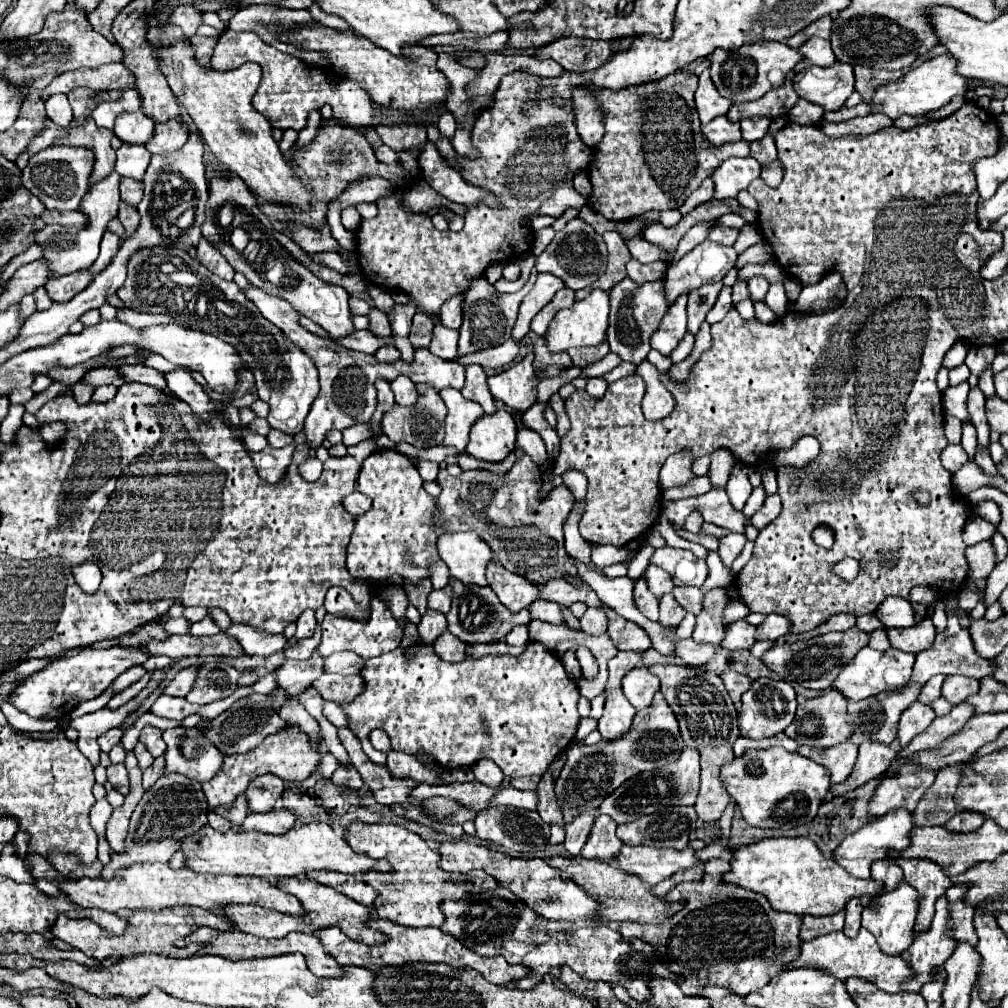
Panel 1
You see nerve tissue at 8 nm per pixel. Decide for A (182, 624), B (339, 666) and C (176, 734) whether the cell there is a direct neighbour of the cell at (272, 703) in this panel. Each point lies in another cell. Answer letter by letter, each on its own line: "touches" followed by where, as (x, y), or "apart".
A: apart
B: apart
C: touches (213, 743)

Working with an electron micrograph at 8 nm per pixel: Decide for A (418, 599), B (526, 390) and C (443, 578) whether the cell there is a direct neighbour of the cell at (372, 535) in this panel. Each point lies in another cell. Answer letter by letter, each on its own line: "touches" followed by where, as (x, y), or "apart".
A: touches (419, 583)
B: apart
C: touches (431, 567)

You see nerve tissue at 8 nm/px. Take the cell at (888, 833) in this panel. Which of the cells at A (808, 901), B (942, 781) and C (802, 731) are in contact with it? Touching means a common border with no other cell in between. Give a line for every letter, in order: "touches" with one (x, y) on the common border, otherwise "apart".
A: touches (847, 871)
B: touches (912, 818)
C: apart

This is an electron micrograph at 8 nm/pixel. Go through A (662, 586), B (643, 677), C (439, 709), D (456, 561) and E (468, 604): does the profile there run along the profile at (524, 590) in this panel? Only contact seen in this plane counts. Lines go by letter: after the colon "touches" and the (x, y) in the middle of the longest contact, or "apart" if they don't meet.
A: apart
B: apart
C: apart
D: touches (486, 573)
E: touches (503, 604)

